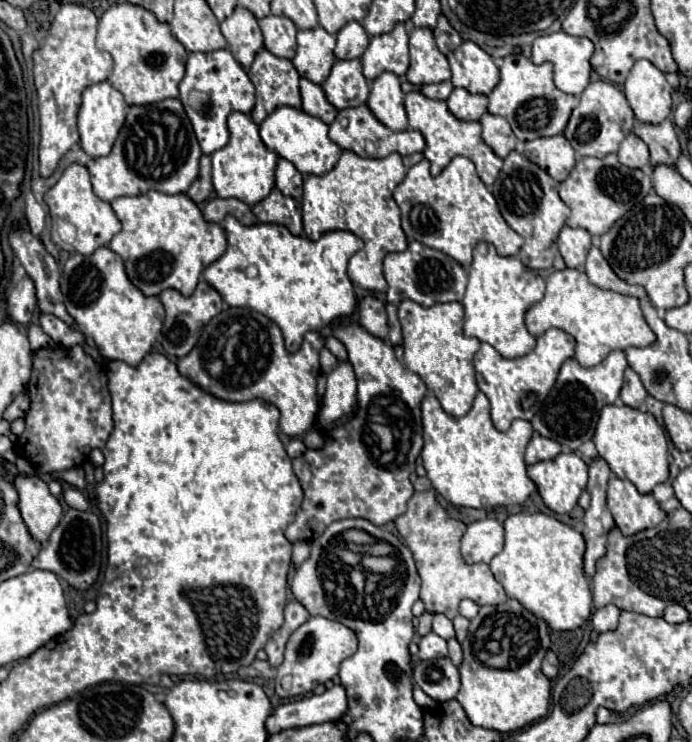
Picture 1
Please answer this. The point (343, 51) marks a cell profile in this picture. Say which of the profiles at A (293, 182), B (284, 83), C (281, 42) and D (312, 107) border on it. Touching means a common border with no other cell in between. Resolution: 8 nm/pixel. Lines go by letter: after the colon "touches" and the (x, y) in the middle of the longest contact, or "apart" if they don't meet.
A: apart
B: apart
C: apart
D: apart

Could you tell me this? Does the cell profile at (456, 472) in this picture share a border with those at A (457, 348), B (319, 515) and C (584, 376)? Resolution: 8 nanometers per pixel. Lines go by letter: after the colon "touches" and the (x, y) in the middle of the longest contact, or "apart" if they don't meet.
A: touches (446, 412)
B: touches (421, 423)
C: touches (531, 425)

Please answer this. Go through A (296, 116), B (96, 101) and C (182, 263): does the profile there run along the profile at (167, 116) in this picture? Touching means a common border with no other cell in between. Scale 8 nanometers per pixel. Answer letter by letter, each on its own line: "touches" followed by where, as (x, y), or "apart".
A: apart
B: touches (116, 137)
C: touches (146, 191)

